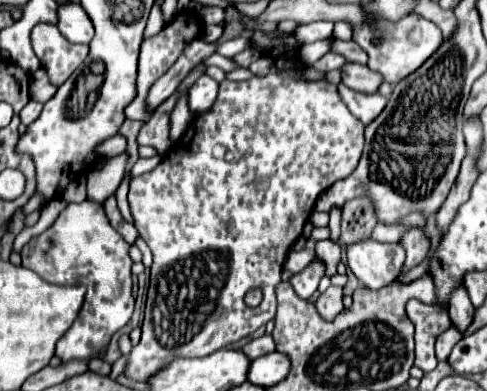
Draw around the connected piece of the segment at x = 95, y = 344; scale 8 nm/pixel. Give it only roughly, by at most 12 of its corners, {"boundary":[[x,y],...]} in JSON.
{"boundary":[[68,204],[22,248],[46,282],[86,288],[56,344],[92,358],[132,318],[132,260],[102,204]]}

